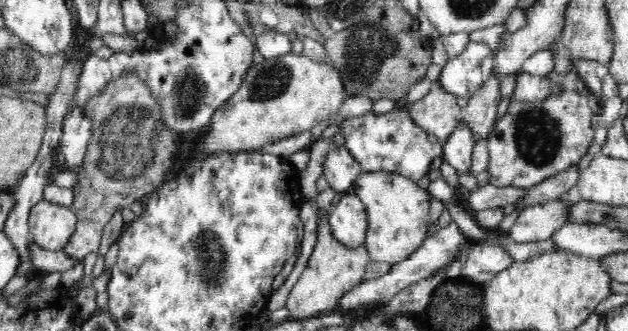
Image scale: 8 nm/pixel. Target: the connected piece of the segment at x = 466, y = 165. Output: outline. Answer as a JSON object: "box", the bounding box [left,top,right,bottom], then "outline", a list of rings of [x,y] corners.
{"box":[441,119,473,173],"outline":[[[461,119],[458,128],[450,133],[450,137],[444,143],[441,155],[443,161],[459,173],[471,173],[473,143],[473,132],[467,129],[465,121]]]}

